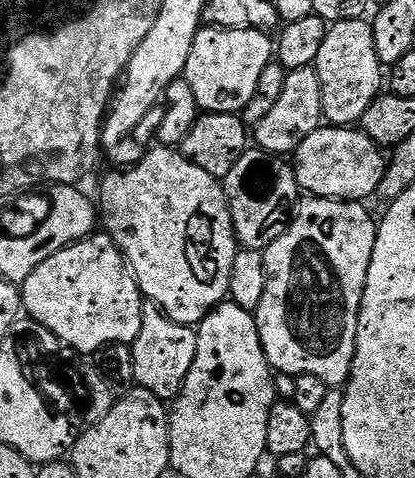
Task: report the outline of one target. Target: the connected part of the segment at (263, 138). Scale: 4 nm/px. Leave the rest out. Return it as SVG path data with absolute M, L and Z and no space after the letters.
M317 68L292 69L286 74L284 91L280 91L280 99L276 99L275 105L272 106L272 111L268 111L268 115L264 115L264 119L260 119L260 123L253 126L252 141L257 148L263 149L265 153L292 155L298 150L300 143L304 143L304 139L308 139L308 135L312 135L312 131L323 128L323 125L322 92L320 91Z

